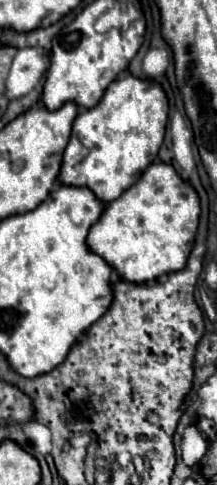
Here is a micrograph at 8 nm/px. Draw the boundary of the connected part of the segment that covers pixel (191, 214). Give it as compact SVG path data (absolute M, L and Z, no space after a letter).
M153 162L129 190L105 206L105 212L89 230L87 244L89 250L101 256L123 280L145 284L145 280L155 280L161 274L185 268L197 224L197 192L177 176L173 166Z

